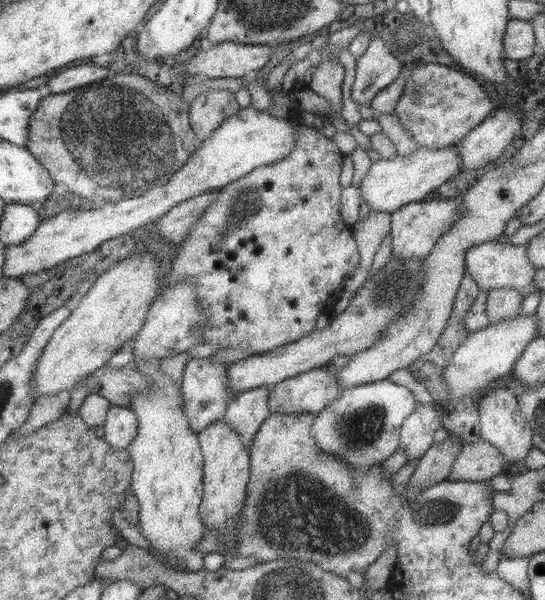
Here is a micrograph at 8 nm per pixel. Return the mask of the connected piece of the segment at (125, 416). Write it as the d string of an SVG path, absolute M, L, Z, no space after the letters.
M112 404L104 426L104 438L117 449L126 449L137 433L137 416L128 408Z

